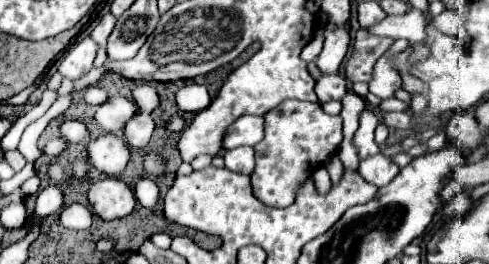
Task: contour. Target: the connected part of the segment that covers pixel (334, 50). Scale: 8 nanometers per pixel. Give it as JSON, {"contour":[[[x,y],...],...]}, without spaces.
{"contour":[[[326,25],[324,49],[316,59],[318,69],[324,75],[338,75],[340,69],[342,69],[342,61],[348,53],[348,45],[350,45],[348,29],[336,27],[336,25]]]}

